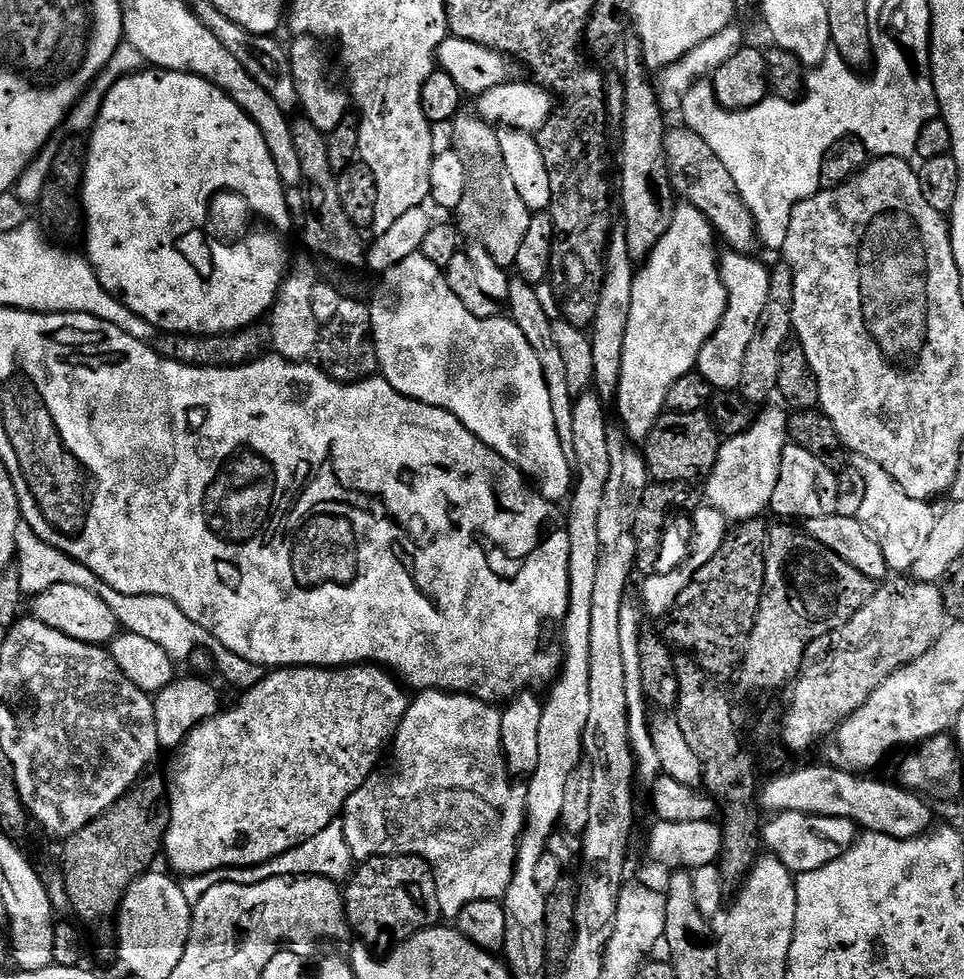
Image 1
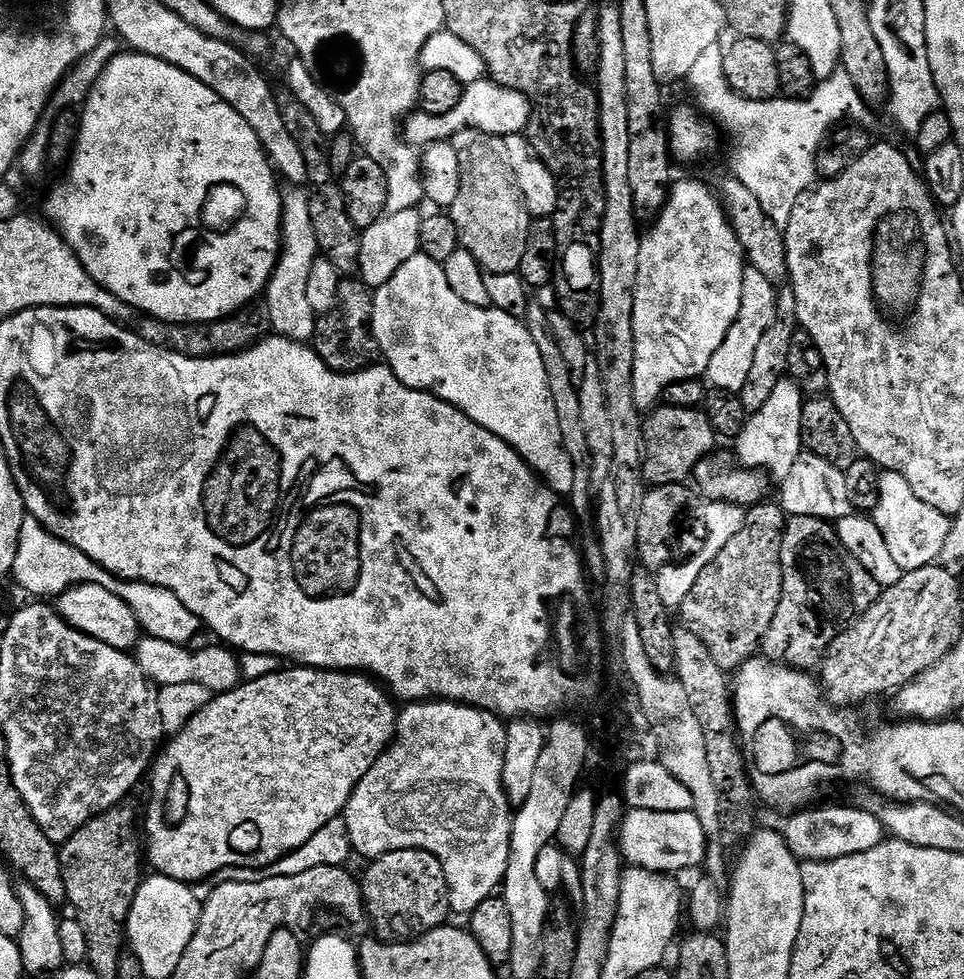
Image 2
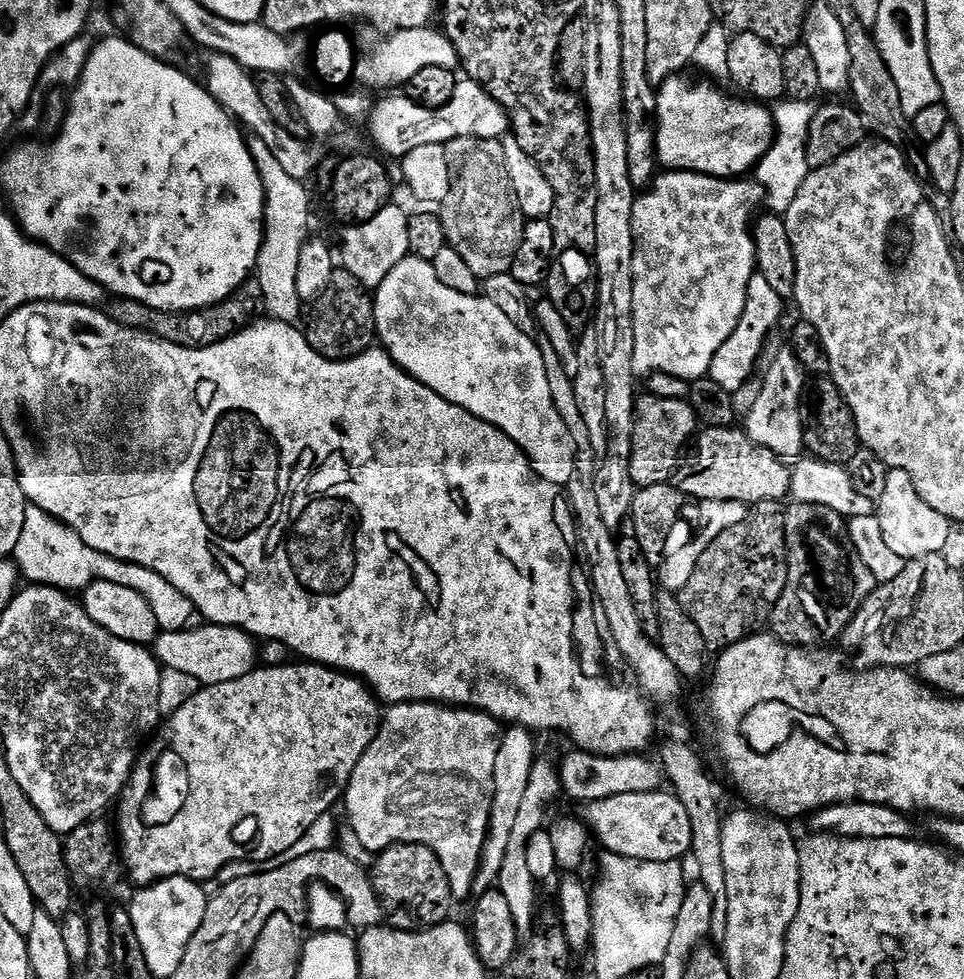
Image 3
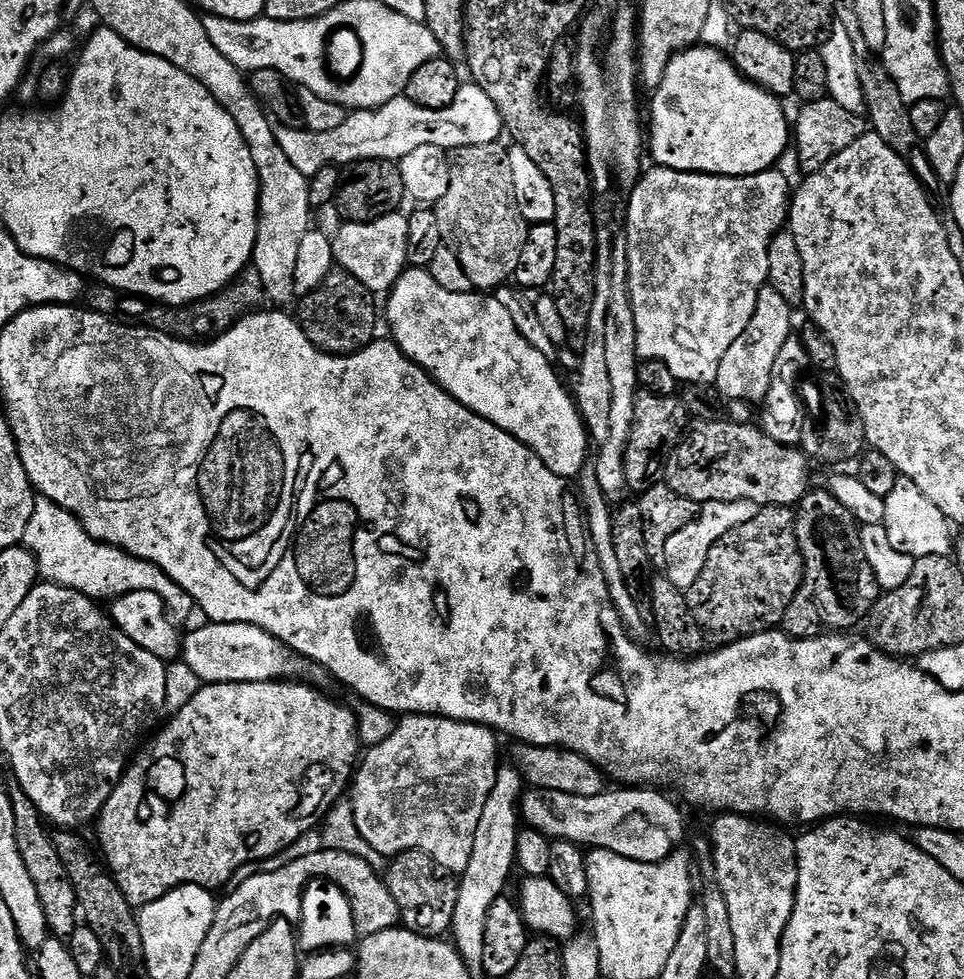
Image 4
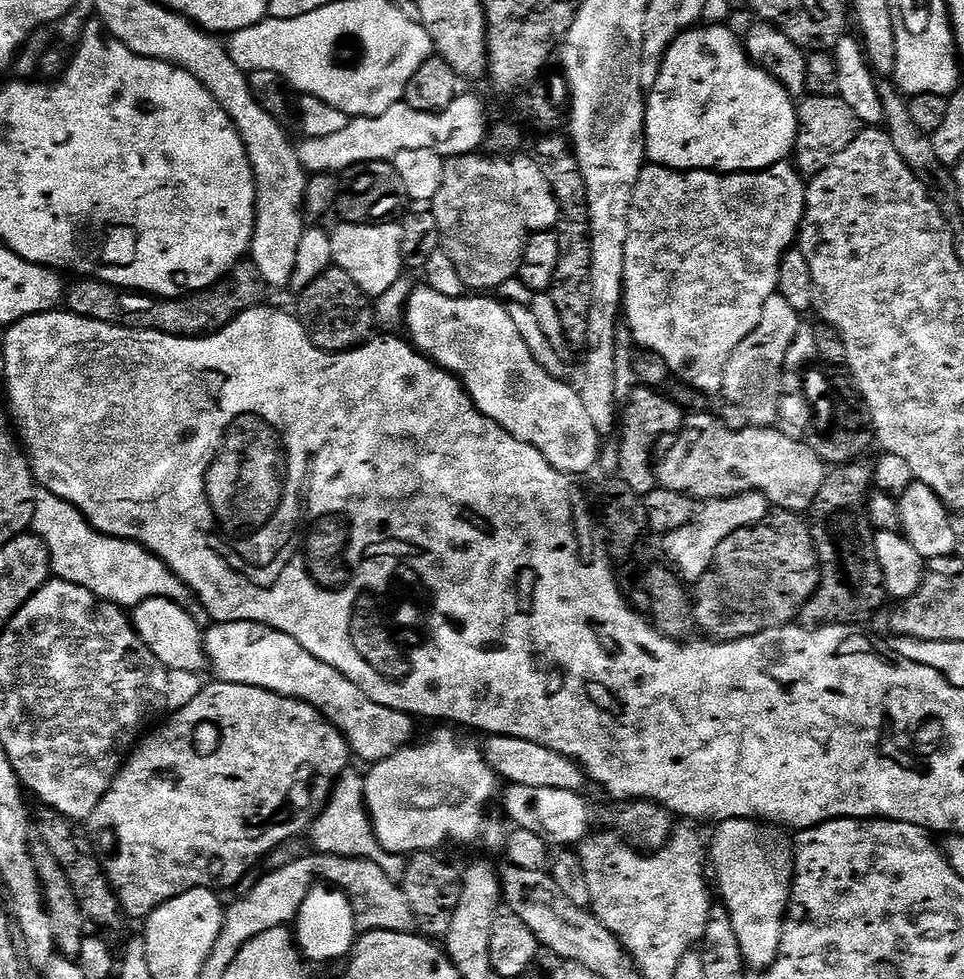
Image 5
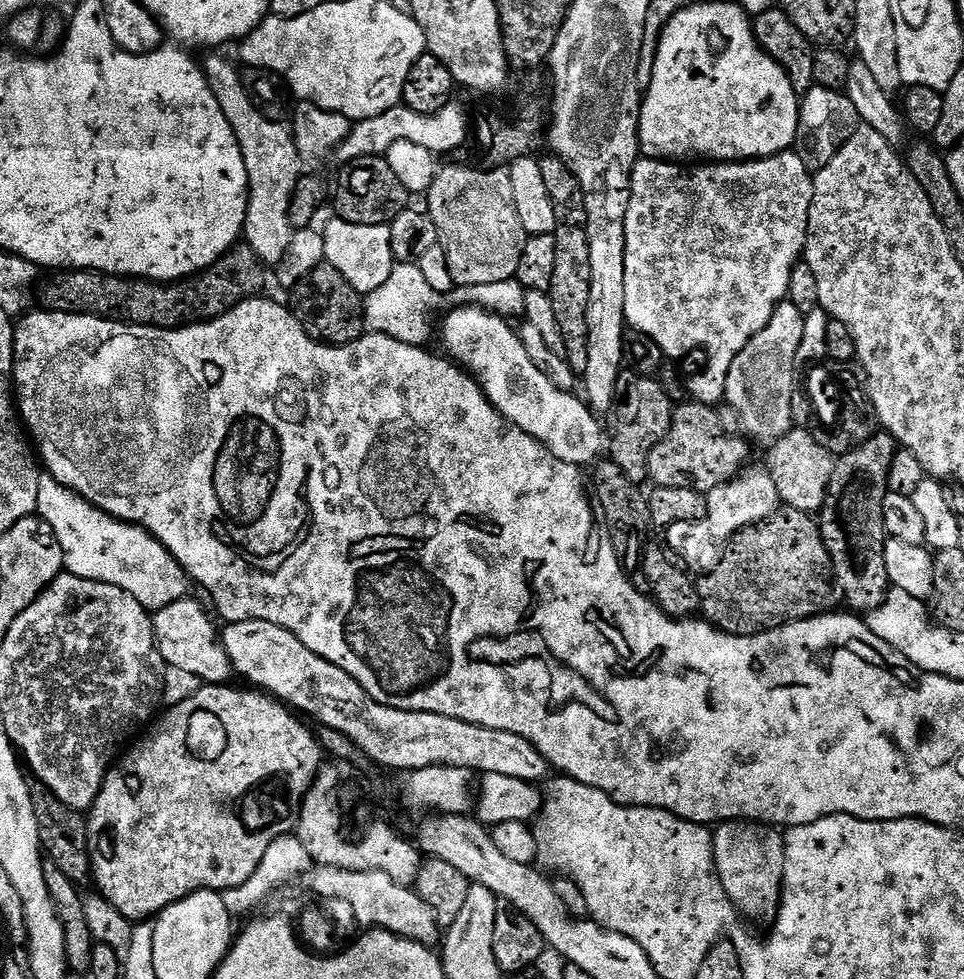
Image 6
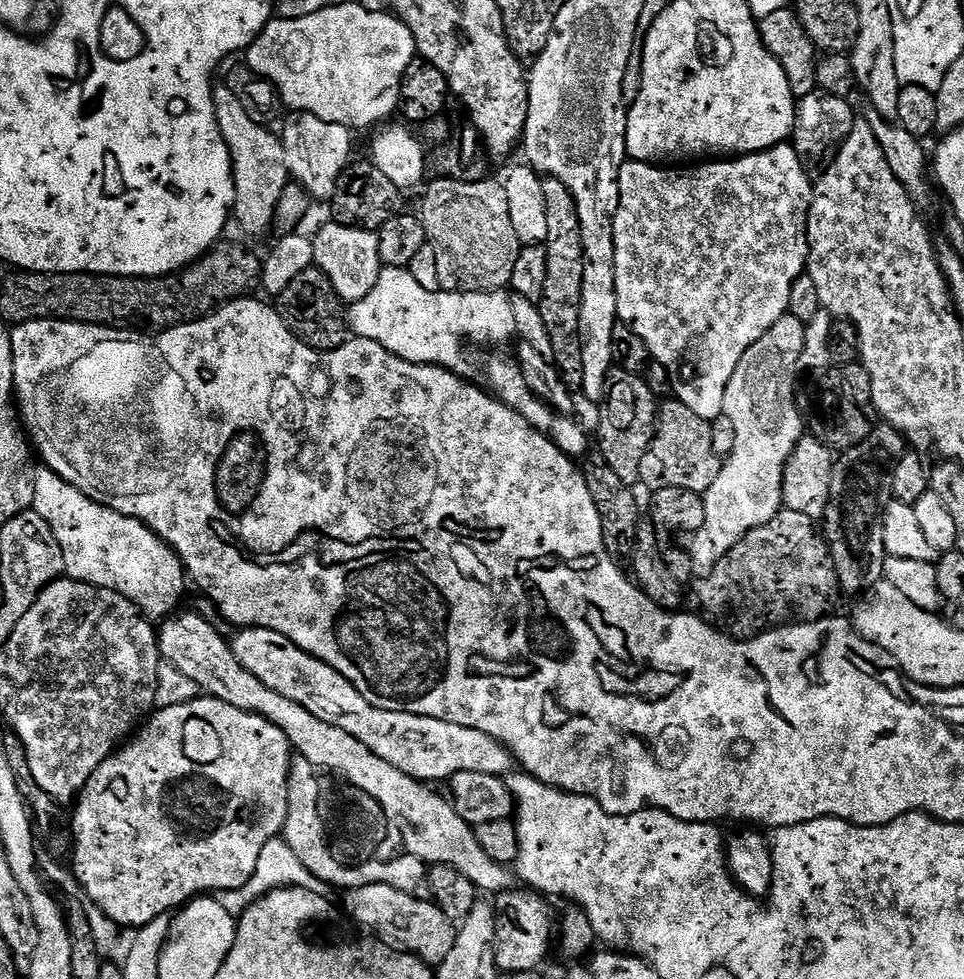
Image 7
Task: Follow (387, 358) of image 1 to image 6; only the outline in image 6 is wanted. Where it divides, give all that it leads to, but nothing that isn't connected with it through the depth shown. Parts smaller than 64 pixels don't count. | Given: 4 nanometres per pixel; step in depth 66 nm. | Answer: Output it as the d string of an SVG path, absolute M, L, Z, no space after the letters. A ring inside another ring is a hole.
M456 306L453 312L444 320L444 325L439 325L438 340L444 343L443 351L457 365L463 366L470 373L473 380L480 385L484 396L498 411L505 416L518 430L530 434L539 444L544 444L562 462L577 466L595 465L601 459L600 451L606 448L606 432L600 429L597 415L588 407L579 395L571 396L571 391L558 387L554 381L526 354L526 346L520 340L519 331L511 328L509 321L503 315L488 311L487 308L475 306Z

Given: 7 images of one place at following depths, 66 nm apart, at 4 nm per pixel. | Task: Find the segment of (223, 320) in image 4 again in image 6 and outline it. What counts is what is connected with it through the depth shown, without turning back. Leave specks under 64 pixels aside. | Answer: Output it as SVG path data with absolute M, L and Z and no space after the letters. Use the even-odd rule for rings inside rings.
M243 242L237 243L236 247L231 250L220 259L214 266L210 266L206 271L200 273L199 276L190 276L187 280L181 280L179 282L173 282L171 284L158 284L151 280L142 280L139 278L129 278L127 276L111 276L105 272L82 272L79 270L64 270L56 276L48 285L44 288L44 304L43 307L49 312L65 312L71 316L97 316L103 320L114 320L117 324L140 324L144 328L183 328L185 325L190 324L207 324L208 321L218 318L222 314L226 314L234 306L238 306L242 302L247 300L257 299L261 295L260 292L264 288L264 283L270 280L270 276L266 273L266 265L263 264L258 258L258 254L254 254L254 250L250 250L250 246Z

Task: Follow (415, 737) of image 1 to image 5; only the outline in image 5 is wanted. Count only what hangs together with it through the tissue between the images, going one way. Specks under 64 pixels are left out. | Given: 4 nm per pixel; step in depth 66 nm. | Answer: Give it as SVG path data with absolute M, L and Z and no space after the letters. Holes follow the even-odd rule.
M432 732L428 740L400 748L390 758L377 760L369 768L372 769L364 776L364 805L368 807L368 819L372 821L372 833L385 852L402 857L417 852L436 852L447 840L468 844L481 835L486 823L484 811L492 800L498 777L477 745L475 748L459 740L452 732Z

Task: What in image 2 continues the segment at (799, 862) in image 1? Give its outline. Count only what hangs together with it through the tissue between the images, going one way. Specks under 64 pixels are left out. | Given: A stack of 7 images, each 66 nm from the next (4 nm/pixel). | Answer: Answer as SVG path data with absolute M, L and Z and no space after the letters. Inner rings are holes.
M809 806L796 810L782 827L784 841L790 846L796 859L801 862L818 860L837 860L850 854L865 852L885 839L886 831L882 822L874 818L864 808L849 806L849 808L816 808Z

